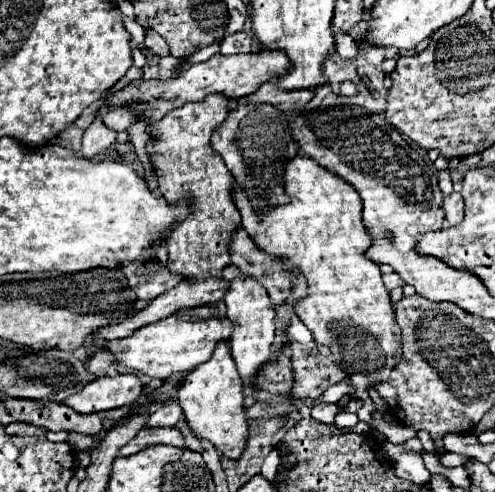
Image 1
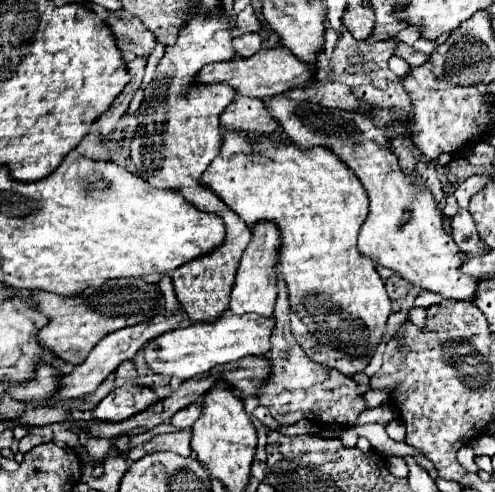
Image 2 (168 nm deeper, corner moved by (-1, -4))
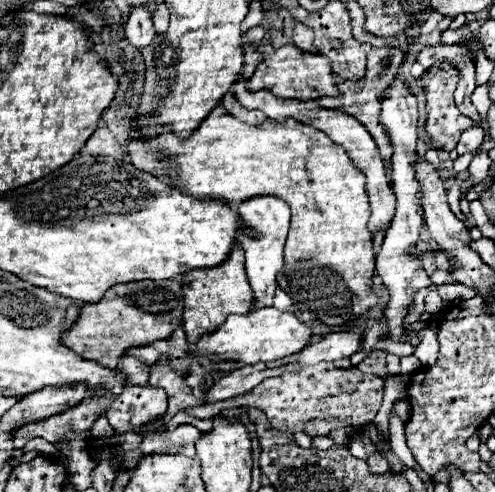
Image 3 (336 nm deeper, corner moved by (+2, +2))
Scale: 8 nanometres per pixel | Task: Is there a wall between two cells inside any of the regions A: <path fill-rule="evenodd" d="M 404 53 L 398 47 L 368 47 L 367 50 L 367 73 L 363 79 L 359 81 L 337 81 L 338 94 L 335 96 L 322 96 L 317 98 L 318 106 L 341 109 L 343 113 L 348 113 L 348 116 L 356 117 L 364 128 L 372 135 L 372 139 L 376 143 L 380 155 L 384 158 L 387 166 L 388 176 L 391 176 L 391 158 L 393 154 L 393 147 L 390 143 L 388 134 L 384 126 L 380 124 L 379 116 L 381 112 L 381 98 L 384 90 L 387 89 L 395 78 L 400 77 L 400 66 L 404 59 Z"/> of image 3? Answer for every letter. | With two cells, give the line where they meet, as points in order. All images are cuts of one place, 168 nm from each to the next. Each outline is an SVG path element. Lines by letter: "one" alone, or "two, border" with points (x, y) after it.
A: one

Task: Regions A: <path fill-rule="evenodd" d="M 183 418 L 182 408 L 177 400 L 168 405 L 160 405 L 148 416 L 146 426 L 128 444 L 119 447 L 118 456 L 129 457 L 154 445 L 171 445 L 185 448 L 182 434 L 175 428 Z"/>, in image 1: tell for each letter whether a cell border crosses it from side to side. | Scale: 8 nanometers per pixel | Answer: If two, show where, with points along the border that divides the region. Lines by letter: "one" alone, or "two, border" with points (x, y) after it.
A: two, border (145, 426), (160, 427), (174, 428)

